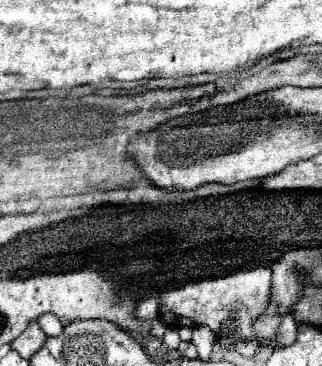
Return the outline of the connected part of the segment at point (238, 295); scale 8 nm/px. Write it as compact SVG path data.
M257 268L253 272L237 272L229 278L213 278L213 280L199 280L193 284L187 284L179 290L169 290L159 296L159 318L171 326L209 326L215 338L229 340L221 342L223 348L235 348L237 340L261 340L263 344L271 348L289 346L295 342L297 326L293 318L281 320L275 338L259 338L253 332L253 320L257 316L263 316L271 304L271 270Z

